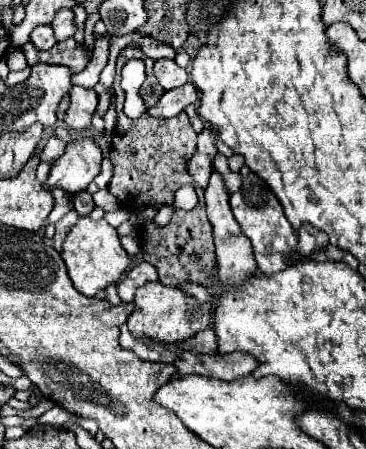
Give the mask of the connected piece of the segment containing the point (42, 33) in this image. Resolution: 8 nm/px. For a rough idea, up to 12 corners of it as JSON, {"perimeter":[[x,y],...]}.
{"perimeter":[[50,25],[38,26],[30,41],[46,51],[56,45]]}

